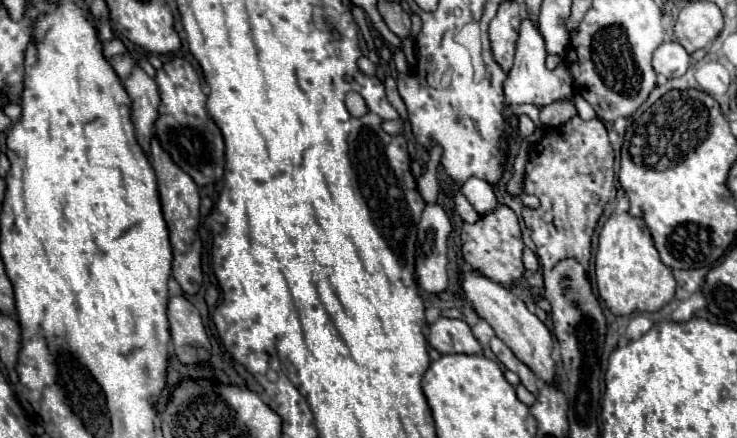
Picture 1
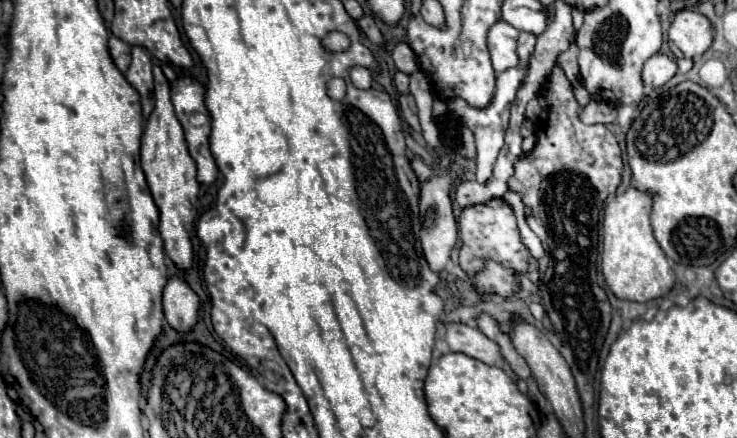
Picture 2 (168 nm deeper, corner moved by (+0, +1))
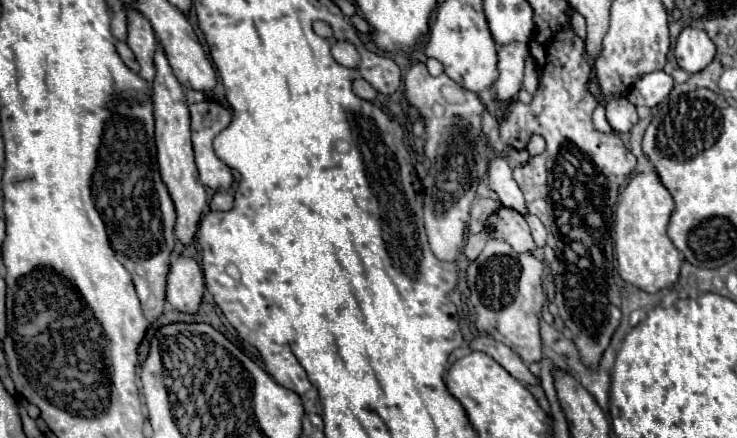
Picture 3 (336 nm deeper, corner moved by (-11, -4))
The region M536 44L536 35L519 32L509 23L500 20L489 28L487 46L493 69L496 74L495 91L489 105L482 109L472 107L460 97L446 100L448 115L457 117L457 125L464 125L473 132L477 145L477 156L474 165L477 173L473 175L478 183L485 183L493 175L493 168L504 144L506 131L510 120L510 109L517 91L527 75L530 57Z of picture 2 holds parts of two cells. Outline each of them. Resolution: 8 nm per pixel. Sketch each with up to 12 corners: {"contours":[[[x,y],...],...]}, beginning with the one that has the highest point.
{"contours":[[[503,20],[489,28],[495,74],[518,65],[518,29]],[[520,32],[518,65],[496,74],[487,107],[446,100],[449,117],[468,127],[485,183],[503,147],[511,105],[527,75],[536,35]]]}

